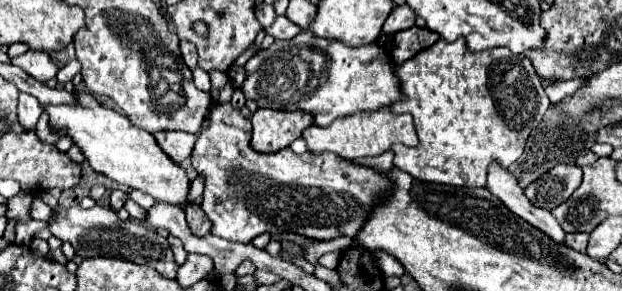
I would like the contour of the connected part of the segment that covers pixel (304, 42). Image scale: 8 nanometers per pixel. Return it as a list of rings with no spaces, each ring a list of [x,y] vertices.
[[[303,30],[291,40],[275,40],[267,50],[259,50],[247,64],[245,64],[247,78],[241,86],[247,100],[255,100],[259,108],[273,108],[273,110],[301,110],[313,116],[313,124],[329,126],[333,120],[351,116],[357,112],[375,112],[381,108],[391,106],[401,98],[399,82],[393,74],[393,66],[389,56],[377,44],[367,46],[345,46],[339,40],[325,40],[315,38],[309,30]]]

